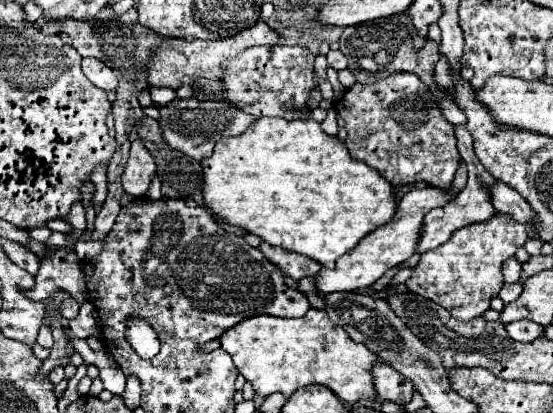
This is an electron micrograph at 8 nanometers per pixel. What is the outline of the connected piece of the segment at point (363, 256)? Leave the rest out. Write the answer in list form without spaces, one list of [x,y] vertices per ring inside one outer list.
[[[423,188],[423,190],[411,190],[407,192],[401,202],[397,204],[397,212],[389,220],[389,224],[375,228],[365,236],[353,250],[349,250],[341,260],[337,260],[335,268],[321,268],[321,272],[315,278],[315,288],[321,294],[333,294],[333,292],[355,292],[361,288],[369,288],[375,280],[379,280],[389,268],[395,268],[397,264],[405,262],[405,258],[415,254],[417,240],[421,236],[421,224],[429,210],[447,204],[451,200],[449,194],[445,194],[441,188]]]

